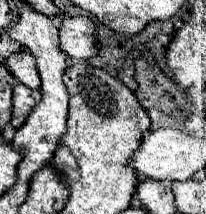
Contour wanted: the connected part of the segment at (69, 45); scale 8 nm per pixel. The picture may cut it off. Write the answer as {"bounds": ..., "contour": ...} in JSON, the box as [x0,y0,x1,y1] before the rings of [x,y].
{"bounds":[60,17,98,59],"contour":[[[68,17],[60,25],[60,47],[68,57],[90,59],[98,55],[96,25],[88,17]]]}

